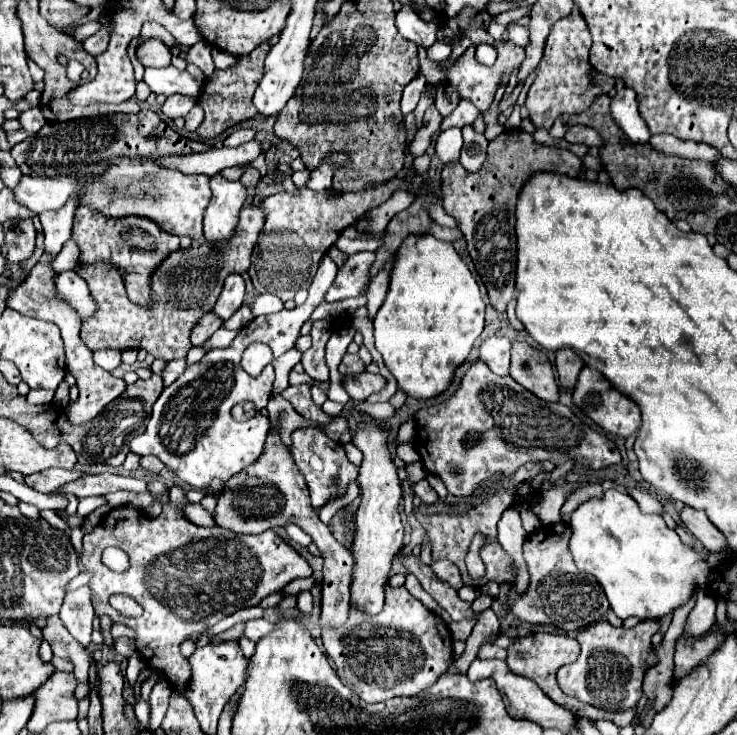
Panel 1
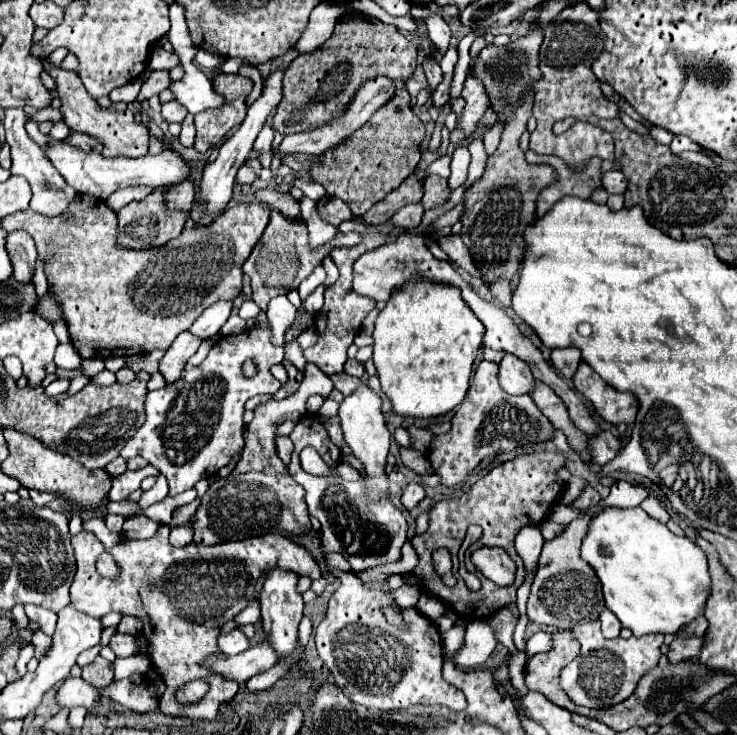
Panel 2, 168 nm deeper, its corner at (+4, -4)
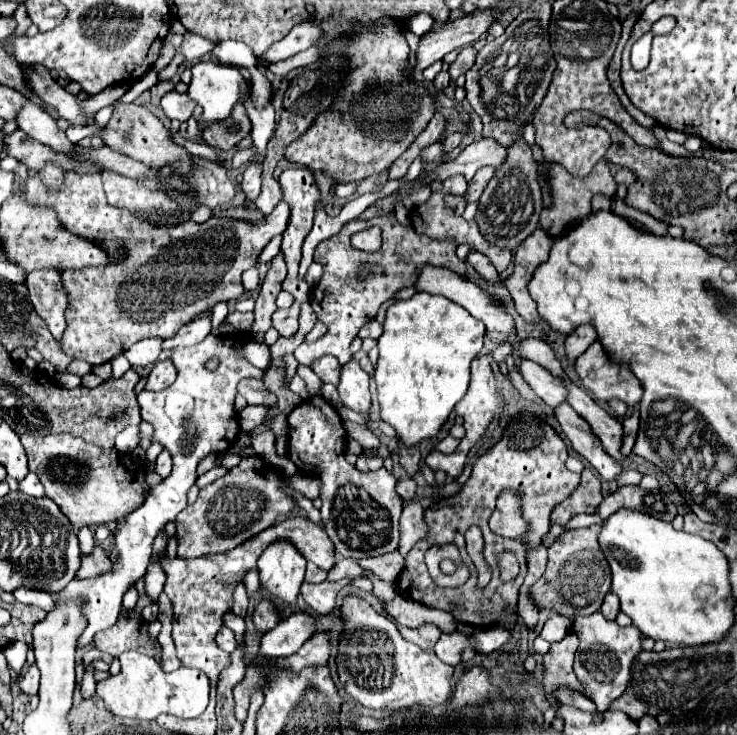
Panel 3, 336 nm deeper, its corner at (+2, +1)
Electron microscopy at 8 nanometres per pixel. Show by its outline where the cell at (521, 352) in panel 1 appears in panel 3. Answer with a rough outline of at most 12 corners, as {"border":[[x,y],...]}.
{"border":[[569,405],[555,407],[563,433],[603,479],[621,465],[603,451],[591,427]]}

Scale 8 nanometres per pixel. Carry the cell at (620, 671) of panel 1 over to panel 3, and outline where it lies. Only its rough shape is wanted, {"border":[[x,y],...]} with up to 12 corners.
{"border":[[601,611],[573,621],[575,675],[599,711],[647,639]]}

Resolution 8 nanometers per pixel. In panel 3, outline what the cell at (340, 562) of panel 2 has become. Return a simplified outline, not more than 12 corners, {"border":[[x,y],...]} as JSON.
{"border":[[399,553],[379,559],[361,559],[383,581],[395,581],[405,565]]}

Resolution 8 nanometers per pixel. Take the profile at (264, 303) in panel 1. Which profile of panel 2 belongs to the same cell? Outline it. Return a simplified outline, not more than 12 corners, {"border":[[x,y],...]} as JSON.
{"border":[[245,300],[239,308],[243,320],[251,320],[261,314],[253,300]]}

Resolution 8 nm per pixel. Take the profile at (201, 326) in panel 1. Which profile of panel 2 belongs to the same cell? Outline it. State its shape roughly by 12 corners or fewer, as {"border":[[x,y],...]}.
{"border":[[183,332],[165,352],[159,372],[179,380],[201,340]]}

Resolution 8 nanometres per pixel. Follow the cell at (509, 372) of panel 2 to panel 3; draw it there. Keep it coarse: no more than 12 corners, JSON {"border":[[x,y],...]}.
{"border":[[523,359],[519,373],[549,405],[565,401],[559,379],[533,361]]}

